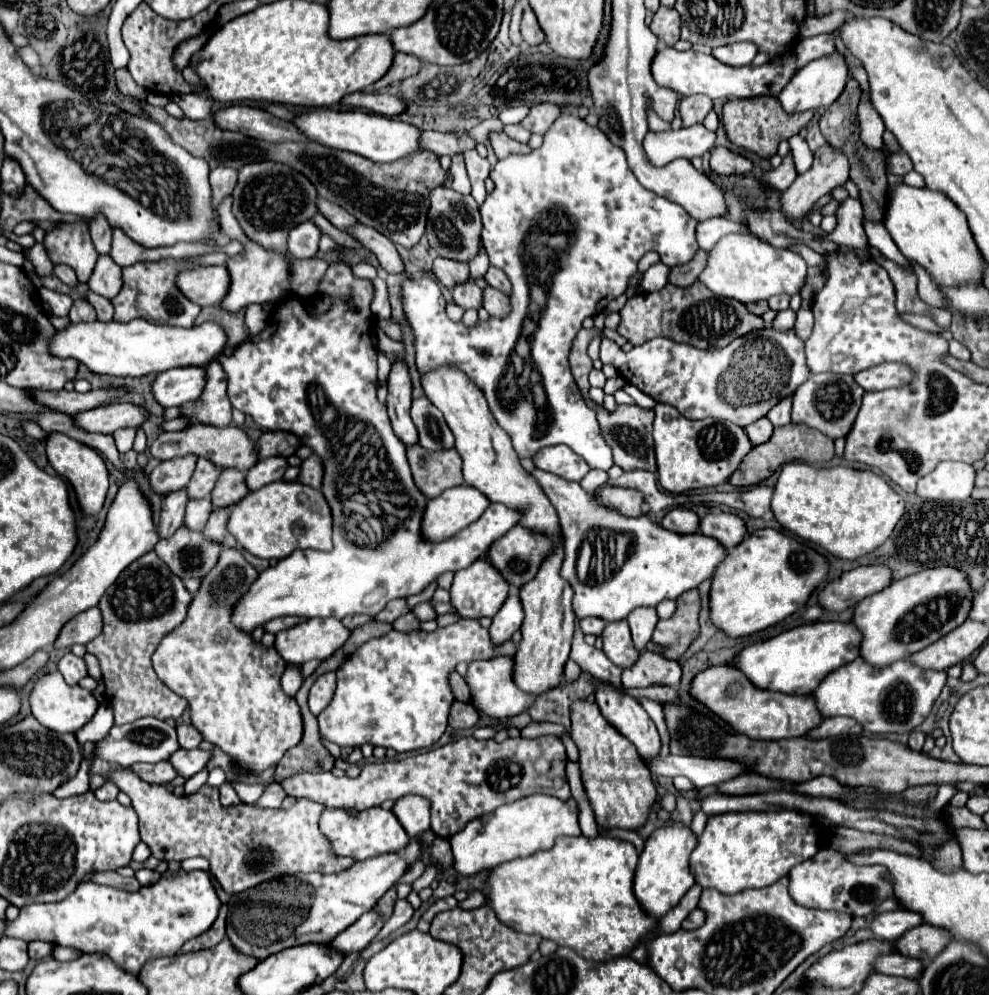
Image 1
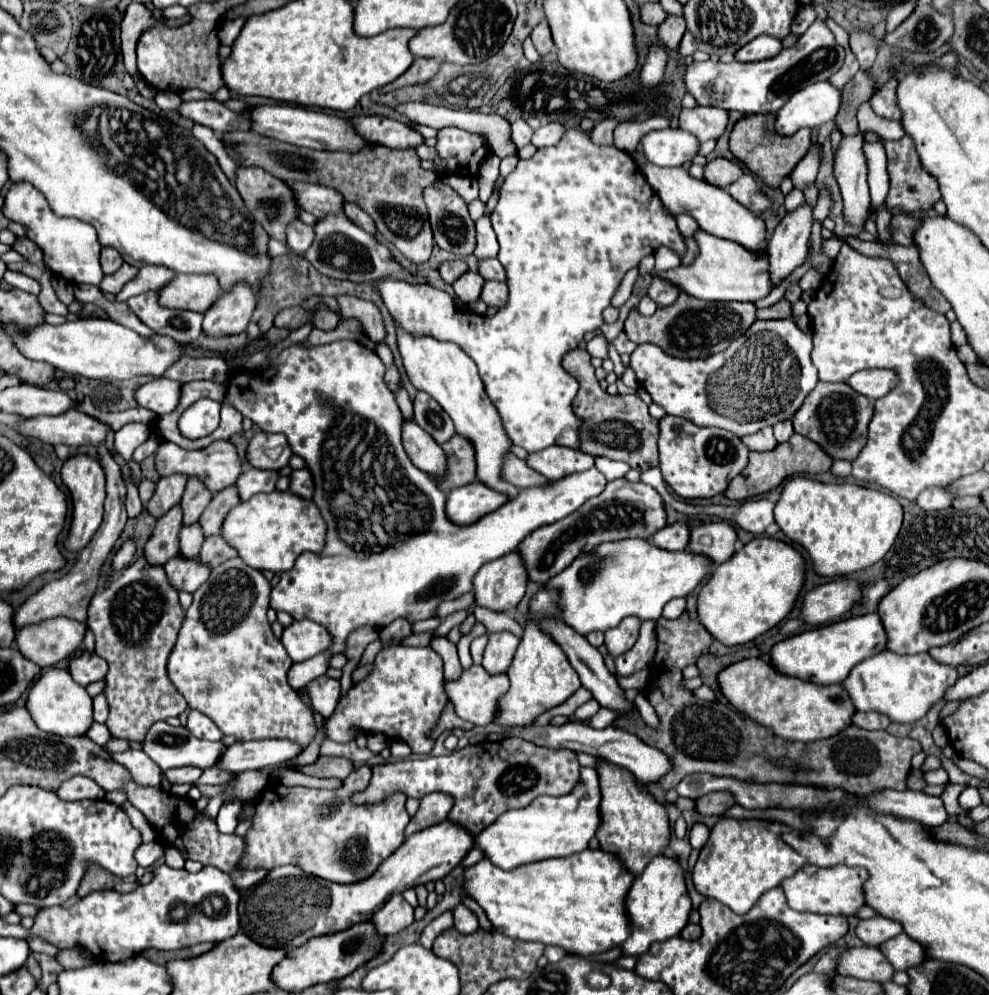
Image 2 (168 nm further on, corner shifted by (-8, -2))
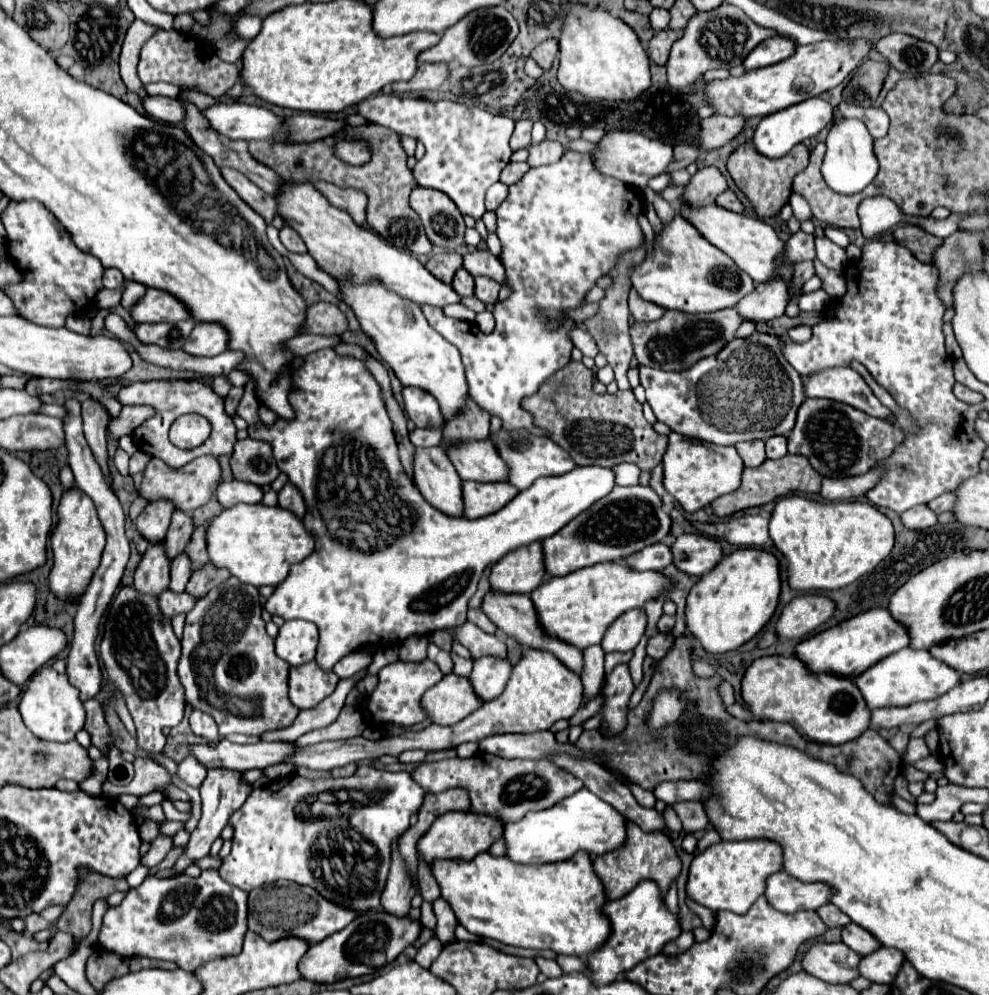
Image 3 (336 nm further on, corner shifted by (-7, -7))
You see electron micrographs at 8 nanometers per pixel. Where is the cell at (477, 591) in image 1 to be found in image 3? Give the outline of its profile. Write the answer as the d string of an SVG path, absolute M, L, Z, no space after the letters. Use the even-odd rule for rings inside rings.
M541 543L507 553L489 575L491 591L495 593L531 593L545 579Z

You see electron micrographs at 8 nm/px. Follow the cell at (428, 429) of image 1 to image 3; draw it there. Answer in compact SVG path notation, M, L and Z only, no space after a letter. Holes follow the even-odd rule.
M403 389L403 399L405 399L405 413L409 419L415 423L415 427L421 429L433 429L433 427L443 427L445 419L439 411L439 405L433 395L421 391L421 389Z

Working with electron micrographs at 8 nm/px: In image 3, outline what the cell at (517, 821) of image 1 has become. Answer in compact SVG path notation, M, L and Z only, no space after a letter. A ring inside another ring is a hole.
M583 787L551 809L527 813L521 821L507 823L503 839L507 845L507 857L515 863L557 863L567 861L577 851L603 855L625 841L625 817Z

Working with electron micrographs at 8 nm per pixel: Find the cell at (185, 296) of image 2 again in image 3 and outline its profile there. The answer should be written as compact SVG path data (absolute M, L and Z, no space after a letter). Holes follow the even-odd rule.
M147 289L147 293L139 299L139 303L131 309L133 321L149 321L149 323L179 323L191 319L185 303L177 301L177 297L161 291L161 289Z

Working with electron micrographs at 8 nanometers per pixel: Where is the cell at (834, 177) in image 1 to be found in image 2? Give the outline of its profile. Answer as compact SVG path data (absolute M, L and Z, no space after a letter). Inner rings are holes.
M802 204L798 210L786 214L782 222L778 224L774 236L768 242L768 274L770 274L770 284L772 288L780 286L798 266L806 262L808 256L808 238L810 238L810 228L812 228L812 208L808 204Z

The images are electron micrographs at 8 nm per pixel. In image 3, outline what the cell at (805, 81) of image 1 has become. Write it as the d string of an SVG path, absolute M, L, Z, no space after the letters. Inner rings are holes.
M811 97L793 107L787 107L773 115L763 117L763 121L759 123L759 127L753 135L753 145L765 157L783 157L793 149L793 145L801 143L803 139L815 137L823 127L827 127L831 123L831 119L833 119L831 103L823 97Z

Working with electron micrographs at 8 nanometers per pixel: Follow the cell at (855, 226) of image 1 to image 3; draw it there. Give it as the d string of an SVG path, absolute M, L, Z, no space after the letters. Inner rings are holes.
M843 119L835 123L827 135L827 153L821 169L827 185L841 195L855 195L875 179L877 169L879 163L873 153L873 137L869 135L865 123L859 119Z

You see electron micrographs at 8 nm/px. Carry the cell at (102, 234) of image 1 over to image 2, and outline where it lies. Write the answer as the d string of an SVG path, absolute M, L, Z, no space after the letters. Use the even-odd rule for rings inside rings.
M106 248L102 250L102 272L104 274L114 274L120 266L122 266L122 256L118 256L118 252L114 252L114 248Z

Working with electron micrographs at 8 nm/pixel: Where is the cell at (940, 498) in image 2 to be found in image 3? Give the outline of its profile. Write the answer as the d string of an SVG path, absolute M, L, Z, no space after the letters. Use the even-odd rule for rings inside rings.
M915 505L913 509L901 513L901 521L907 529L927 529L937 523L937 515L929 509L929 505Z

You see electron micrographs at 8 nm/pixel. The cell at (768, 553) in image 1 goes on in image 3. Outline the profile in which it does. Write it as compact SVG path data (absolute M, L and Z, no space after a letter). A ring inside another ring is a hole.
M737 549L735 553L727 555L713 571L705 573L691 589L687 597L687 629L693 637L703 645L709 653L725 653L741 647L749 639L753 639L773 617L781 595L781 573L779 573L779 559L763 549Z

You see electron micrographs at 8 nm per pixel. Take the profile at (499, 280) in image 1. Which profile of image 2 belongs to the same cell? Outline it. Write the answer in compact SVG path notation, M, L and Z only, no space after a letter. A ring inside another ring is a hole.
M484 258L478 260L478 272L484 280L498 280L498 282L506 282L506 272L502 268L502 264L496 258Z

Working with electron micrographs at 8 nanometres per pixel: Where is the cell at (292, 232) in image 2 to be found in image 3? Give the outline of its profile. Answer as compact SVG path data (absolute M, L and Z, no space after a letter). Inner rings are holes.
M283 227L281 229L281 243L287 247L287 251L291 253L307 253L307 247L305 243L301 241L301 235L291 229L291 227Z

